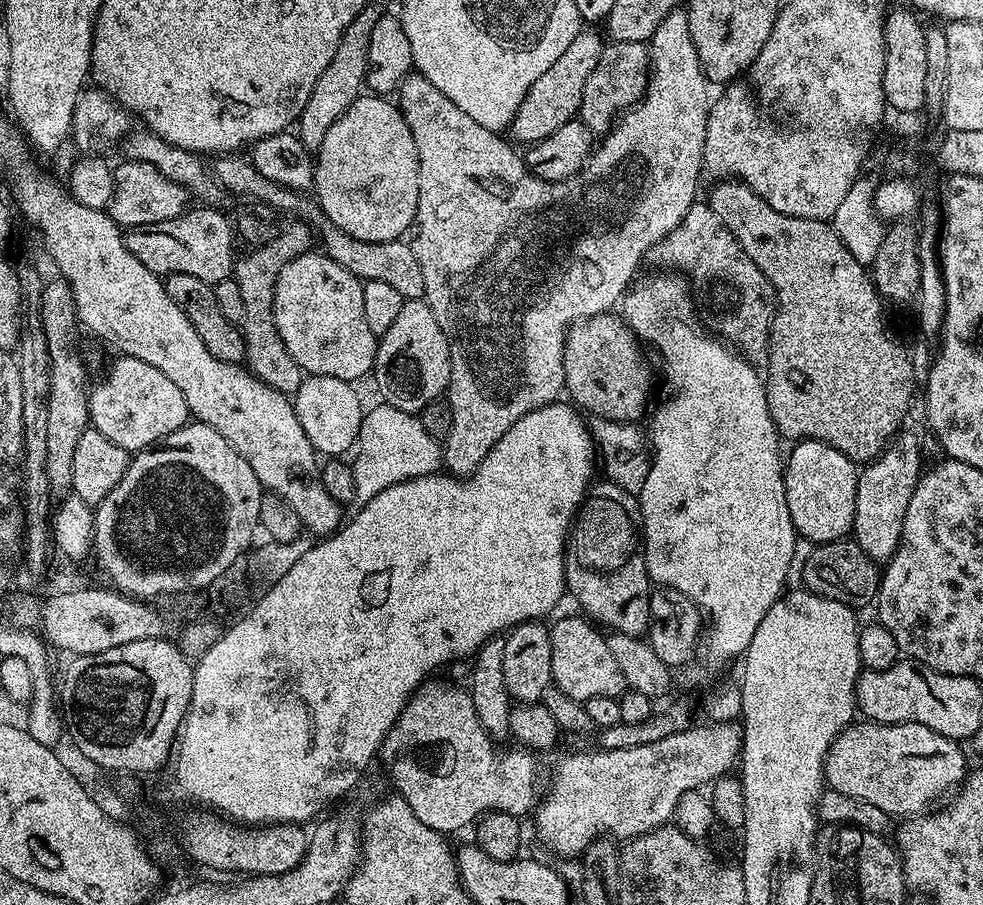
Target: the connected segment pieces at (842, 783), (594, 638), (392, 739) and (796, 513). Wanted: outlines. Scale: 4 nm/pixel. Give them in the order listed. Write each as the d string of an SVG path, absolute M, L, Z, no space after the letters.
M853 722L836 735L836 741L828 748L824 759L824 778L827 787L838 790L838 794L862 798L862 802L870 802L870 806L886 810L886 814L893 818L911 818L927 813L943 792L951 793L963 781L966 767L964 752L960 748L963 747L957 741L930 730L930 726Z
M575 615L562 617L550 628L550 670L553 685L562 690L562 694L570 694L570 698L581 702L598 694L620 697L626 685L622 670L618 670L618 662L614 662L614 654L610 654L607 639L603 635L600 637L601 629L594 626L591 619Z
M425 682L408 699L408 704L402 710L400 717L396 719L394 726L386 734L384 743L380 745L378 760L379 763L384 763L384 768L388 771L388 776L392 779L393 786L396 787L393 788L395 795L402 797L410 806L410 810L414 810L414 818L418 818L418 822L423 822L424 825L430 826L430 830L441 834L449 834L448 832L462 831L468 823L469 827L473 821L489 810L505 812L511 816L519 816L521 818L527 817L527 812L529 815L538 803L542 787L540 788L540 772L536 769L537 757L523 746L517 747L517 752L496 752L496 748L492 744L495 744L493 737L489 736L488 732L482 726L482 722L478 720L478 714L474 710L474 702L470 693L463 687L455 688L452 684L431 684L431 682Z
M797 440L791 445L791 448L792 453L789 456L787 453L782 471L786 490L786 506L790 510L790 522L794 522L797 537L813 545L845 539L851 533L854 522L857 465L850 458L846 458L842 450L834 450L834 446L821 440Z

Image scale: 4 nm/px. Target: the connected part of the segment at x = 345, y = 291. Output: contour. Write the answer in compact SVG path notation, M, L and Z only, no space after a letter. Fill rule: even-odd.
M309 250L298 258L286 262L286 266L282 266L278 274L272 302L272 313L278 326L278 334L301 373L359 382L358 380L367 372L369 375L373 371L378 343L378 337L366 323L366 313L362 306L364 285L358 277L350 274L350 270L338 266L338 262L315 251Z

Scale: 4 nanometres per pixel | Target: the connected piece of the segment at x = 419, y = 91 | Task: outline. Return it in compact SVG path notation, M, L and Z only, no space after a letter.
M677 10L671 12L666 19L658 26L658 30L654 30L651 40L647 41L648 45L648 90L644 97L637 104L632 105L619 117L618 122L613 123L612 131L603 137L604 140L595 145L592 149L591 156L585 160L584 164L576 173L565 180L539 180L536 176L528 171L528 167L523 162L521 153L511 143L506 144L501 135L490 131L486 126L478 126L478 122L474 122L474 118L470 118L470 114L466 114L466 110L458 110L458 106L454 106L454 102L450 102L450 98L446 98L446 94L442 94L438 90L438 86L434 86L425 76L419 74L409 74L403 82L400 83L398 89L398 107L400 113L406 118L406 126L410 126L410 134L414 134L414 146L418 150L418 210L414 227L410 232L410 243L412 246L412 255L416 257L418 266L422 266L422 282L424 283L423 299L427 300L430 310L434 310L434 318L438 318L438 326L442 326L442 334L446 334L446 346L450 350L450 382L448 383L448 391L446 399L450 410L452 411L452 421L450 422L450 434L446 443L443 445L443 467L447 469L451 475L457 478L471 476L476 471L477 466L482 462L482 458L486 458L486 454L490 454L490 450L498 442L498 438L502 438L502 434L506 434L506 430L510 430L510 426L514 426L514 422L518 422L518 418L522 418L528 412L532 412L535 408L541 408L544 404L553 403L557 399L559 392L565 391L564 387L564 340L568 336L568 329L573 324L590 318L591 316L603 316L611 313L612 308L617 307L618 301L623 297L629 286L633 283L634 277L637 275L636 267L640 264L640 259L647 254L648 251L655 249L663 240L664 236L670 230L679 226L682 218L686 218L686 214L690 210L690 206L697 203L696 183L700 180L700 172L702 173L702 165L704 163L704 143L706 142L706 122L708 121L708 110L710 107L710 99L708 100L708 88L710 89L710 81L704 77L704 71L700 65L697 51L694 50L694 44L690 38L690 30L688 29L687 11Z

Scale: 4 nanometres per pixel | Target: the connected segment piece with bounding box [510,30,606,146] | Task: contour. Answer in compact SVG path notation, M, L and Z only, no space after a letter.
M581 30L574 42L566 46L558 62L554 62L554 66L550 66L550 70L546 70L546 74L542 74L542 78L538 78L534 86L530 86L510 125L510 133L512 132L513 136L511 139L517 145L531 146L538 143L542 138L554 134L558 126L570 122L579 113L582 89L586 87L586 82L590 82L590 73L593 72L594 66L598 66L598 58L606 43L605 37L601 36L596 32Z

